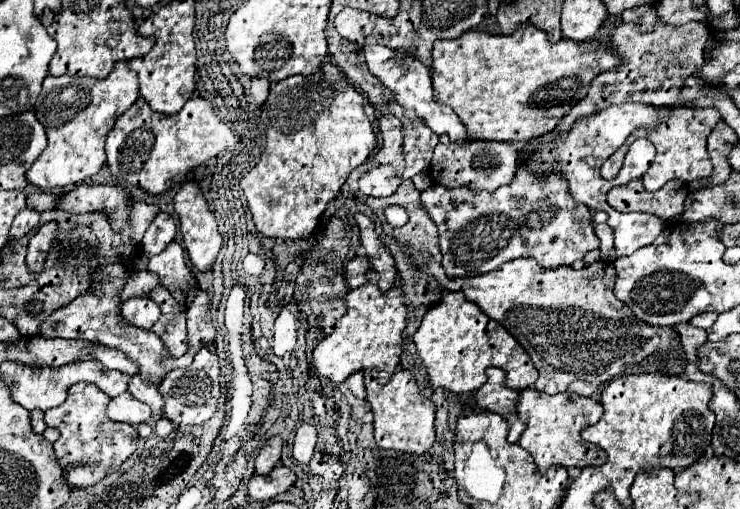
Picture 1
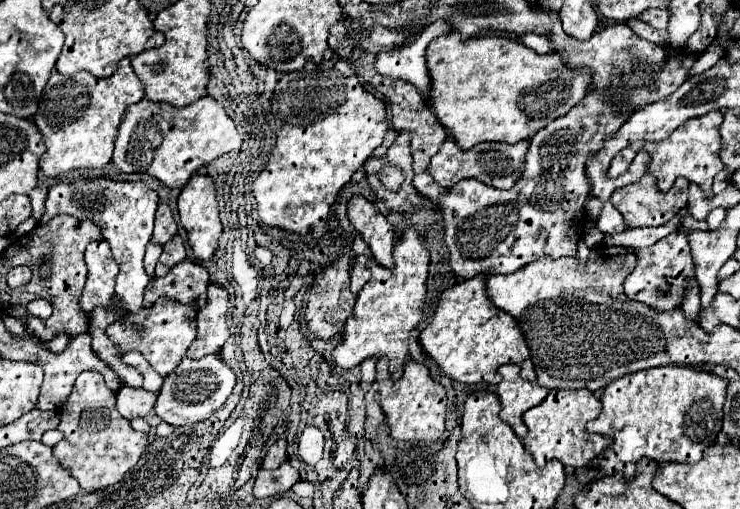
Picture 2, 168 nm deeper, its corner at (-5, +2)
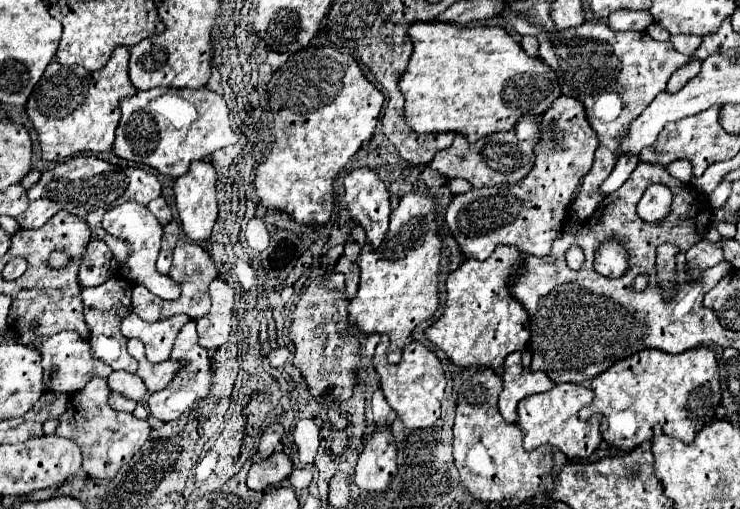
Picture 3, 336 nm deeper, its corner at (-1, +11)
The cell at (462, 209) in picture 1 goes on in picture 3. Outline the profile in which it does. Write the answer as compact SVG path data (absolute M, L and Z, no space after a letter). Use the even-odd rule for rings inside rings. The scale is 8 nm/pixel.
M567 95L559 97L555 107L551 107L543 115L543 121L539 123L539 141L535 145L535 163L527 177L523 177L515 185L495 185L495 187L471 189L471 191L459 193L451 199L447 213L445 213L445 221L447 221L453 237L457 239L463 255L483 261L501 243L517 247L525 255L533 255L533 257L549 255L553 241L557 237L561 237L565 231L565 225L569 221L569 207L575 199L581 179L591 169L593 153L595 153L597 145L599 145L597 133L589 125L587 113L585 113L585 107L581 105L581 101L575 97L567 97Z

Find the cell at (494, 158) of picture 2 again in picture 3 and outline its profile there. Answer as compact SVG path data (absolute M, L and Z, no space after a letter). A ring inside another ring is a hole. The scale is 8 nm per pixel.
M525 117L523 121L519 121L515 125L515 129L507 131L507 133L493 133L487 135L475 143L467 143L467 139L463 135L455 135L453 143L449 149L443 149L439 153L435 153L435 157L431 159L429 167L437 173L441 173L447 179L459 177L459 179L467 179L473 187L479 185L499 185L499 183L517 183L521 181L529 169L531 169L531 161L533 161L533 145L537 141L537 125L539 125L539 117Z

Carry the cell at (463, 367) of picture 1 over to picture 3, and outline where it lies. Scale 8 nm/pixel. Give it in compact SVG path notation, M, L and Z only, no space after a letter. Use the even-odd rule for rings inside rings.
M499 245L485 261L467 259L447 277L447 301L443 315L425 329L427 339L439 347L459 367L493 367L501 373L509 353L523 353L523 365L531 365L529 317L527 311L509 295L509 279L521 265L523 255L509 245Z

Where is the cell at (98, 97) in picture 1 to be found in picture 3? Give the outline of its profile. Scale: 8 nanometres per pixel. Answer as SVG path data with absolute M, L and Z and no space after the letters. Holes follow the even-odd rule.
M117 47L101 71L87 71L81 65L63 67L57 61L51 61L39 79L39 85L35 85L35 93L31 93L27 101L27 115L39 133L45 161L59 161L79 153L103 153L111 149L121 115L119 101L137 93L129 81L127 63L129 51L125 47Z

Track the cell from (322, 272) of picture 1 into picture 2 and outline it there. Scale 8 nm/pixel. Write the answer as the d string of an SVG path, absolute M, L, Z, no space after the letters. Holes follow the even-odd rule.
M345 244L339 260L333 262L331 266L327 266L319 276L315 276L315 282L309 290L305 322L307 322L307 330L319 340L329 340L329 338L335 338L339 332L343 332L345 320L353 314L355 296L349 290L349 268L351 268L349 250L351 250L351 246Z

